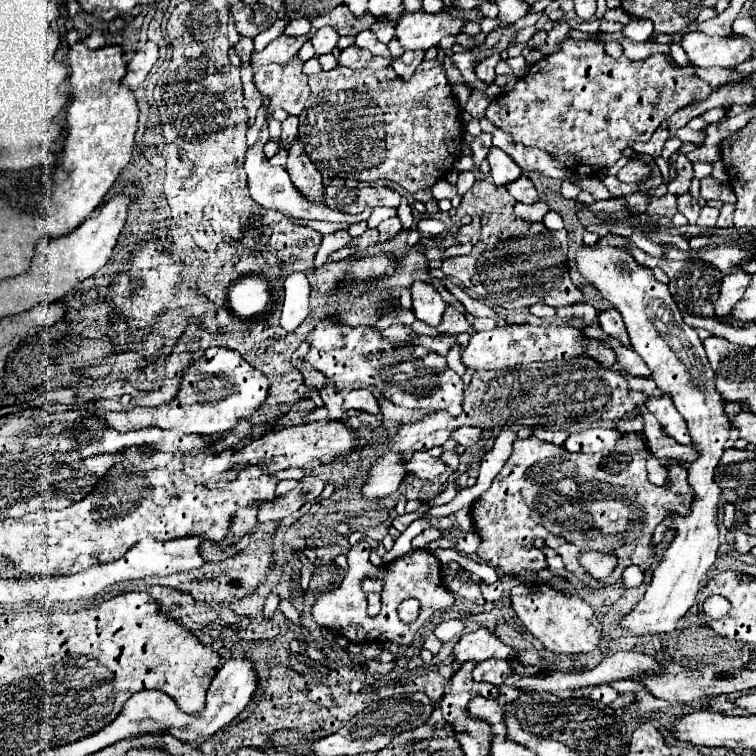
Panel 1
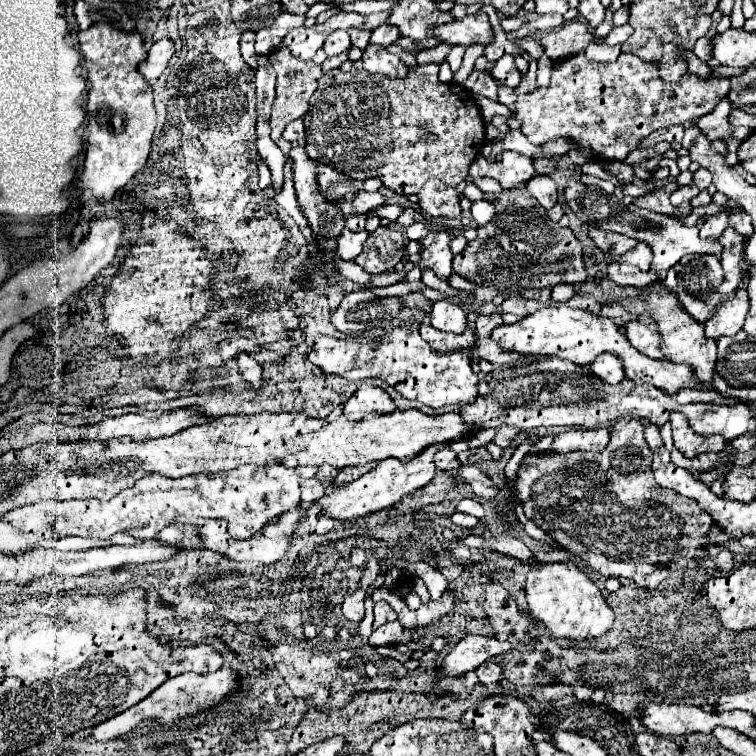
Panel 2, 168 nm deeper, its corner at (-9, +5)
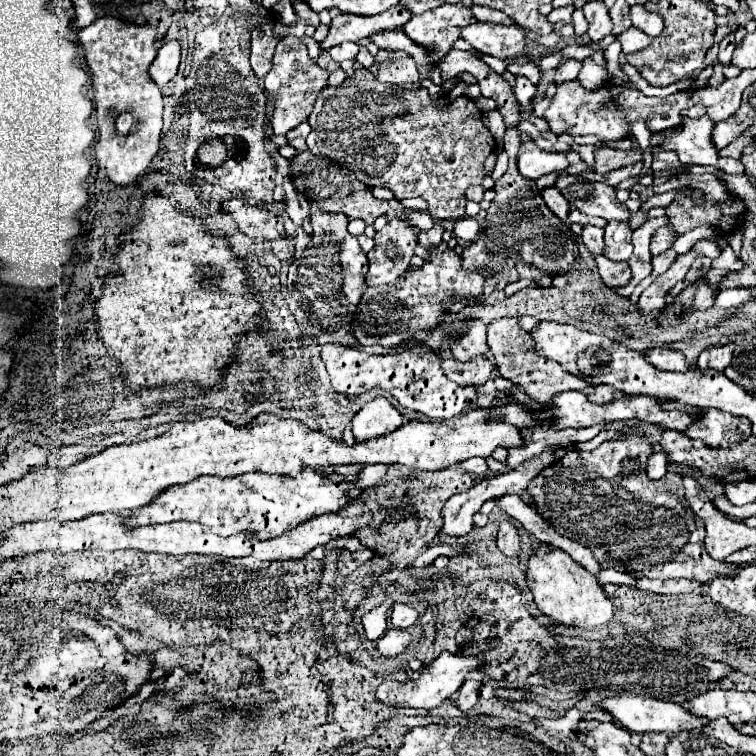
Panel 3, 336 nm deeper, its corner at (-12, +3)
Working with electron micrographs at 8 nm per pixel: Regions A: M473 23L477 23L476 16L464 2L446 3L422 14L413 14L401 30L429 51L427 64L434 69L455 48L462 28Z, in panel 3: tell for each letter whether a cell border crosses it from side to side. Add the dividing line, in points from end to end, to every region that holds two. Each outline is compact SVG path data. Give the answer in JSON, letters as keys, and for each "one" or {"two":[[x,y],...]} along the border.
{"A":"one"}

